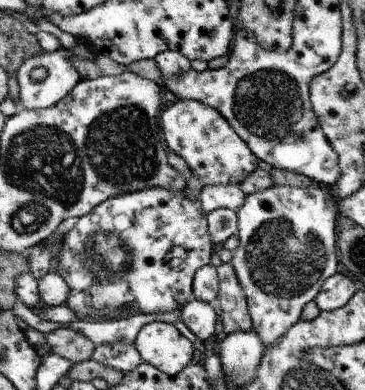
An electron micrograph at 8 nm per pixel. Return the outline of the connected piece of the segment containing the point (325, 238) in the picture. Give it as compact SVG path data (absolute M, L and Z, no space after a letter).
M312 183L306 188L294 188L291 186L276 186L272 185L268 190L262 190L262 192L254 192L254 194L246 195L244 204L238 210L235 210L237 214L237 232L240 240L240 246L232 253L231 263L234 270L237 273L238 282L241 282L242 290L245 290L245 297L248 299L249 313L253 319L253 329L258 336L262 339L262 344L265 348L268 346L274 346L278 342L282 342L282 337L288 332L290 328L294 326L300 320L302 316L302 308L316 298L316 294L321 292L322 286L329 280L333 274L336 274L336 270L341 268L336 264L336 204L332 202L332 196L328 192L324 192L322 188L316 188L316 184Z

